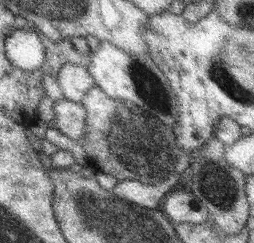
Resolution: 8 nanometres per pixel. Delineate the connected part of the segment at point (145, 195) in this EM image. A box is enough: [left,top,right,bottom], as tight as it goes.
[111,180,168,210]

